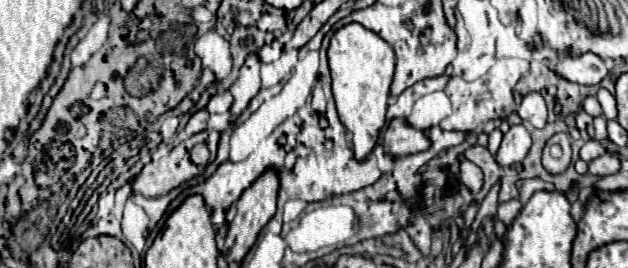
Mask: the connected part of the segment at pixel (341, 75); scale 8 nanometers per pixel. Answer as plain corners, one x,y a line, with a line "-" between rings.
349,23
337,29
331,37
327,57
337,112
341,123
353,135
353,151
355,157
361,161
375,147
379,129
385,123
389,85
395,71
395,51
373,31
365,29
359,23

